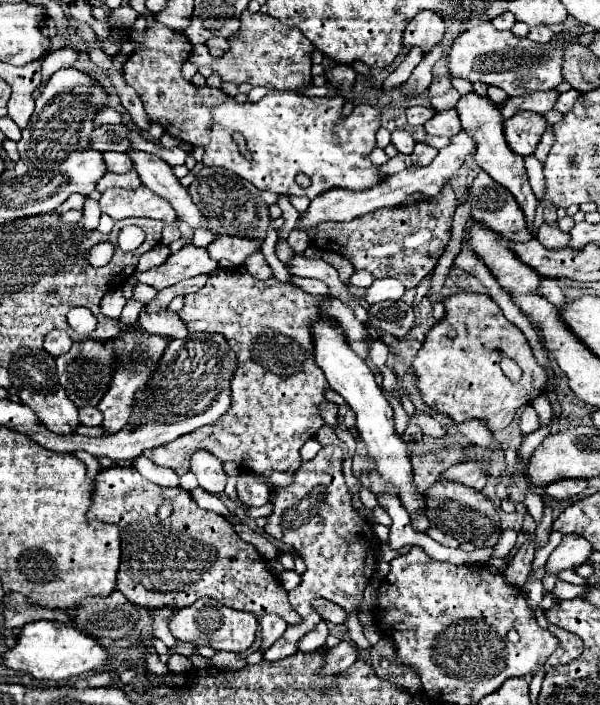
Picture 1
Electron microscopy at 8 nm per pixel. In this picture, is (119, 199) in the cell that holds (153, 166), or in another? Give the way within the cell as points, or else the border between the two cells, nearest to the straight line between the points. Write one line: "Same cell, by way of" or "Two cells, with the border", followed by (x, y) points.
Two cells, with the border (142, 185), (149, 188), (149, 190), (152, 190), (155, 194), (158, 194), (159, 196), (166, 198), (173, 205), (175, 212), (177, 212), (178, 218)

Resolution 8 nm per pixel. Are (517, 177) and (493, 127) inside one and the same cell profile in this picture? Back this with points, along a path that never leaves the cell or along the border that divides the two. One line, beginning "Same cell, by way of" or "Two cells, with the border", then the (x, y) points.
Same cell, by way of (511, 183)

